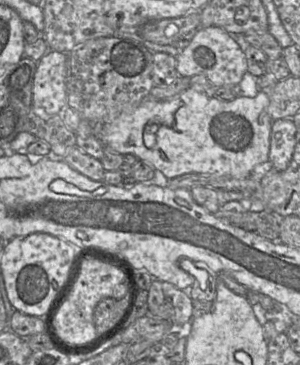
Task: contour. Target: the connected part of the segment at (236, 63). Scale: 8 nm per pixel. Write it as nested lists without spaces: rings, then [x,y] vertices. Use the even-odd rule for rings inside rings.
[[[200,27],[190,44],[176,57],[176,71],[182,77],[204,75],[219,87],[233,86],[239,84],[246,73],[247,60],[235,36],[220,27]]]

